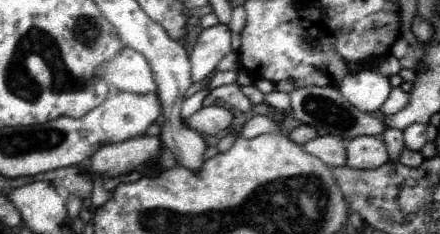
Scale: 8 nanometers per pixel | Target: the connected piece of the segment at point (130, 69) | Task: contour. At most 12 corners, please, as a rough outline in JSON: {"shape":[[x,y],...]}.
{"shape":[[129,47],[103,67],[89,97],[155,93],[141,53]]}

